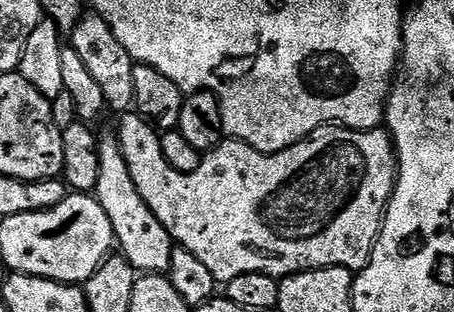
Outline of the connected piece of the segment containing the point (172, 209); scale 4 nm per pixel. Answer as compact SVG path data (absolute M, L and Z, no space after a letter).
M131 111L125 114L121 121L122 126L118 129L119 135L116 143L122 150L122 157L128 163L128 171L136 183L136 189L148 203L152 215L156 215L156 219L160 219L160 223L164 223L175 246L192 251L192 255L196 255L196 259L200 259L200 263L204 263L204 267L208 267L208 271L212 271L215 282L225 285L232 279L236 279L236 275L245 273L263 273L269 277L281 279L291 277L293 273L303 273L309 269L323 269L337 265L351 271L361 271L370 262L374 244L377 243L378 233L382 229L382 221L386 218L386 208L390 205L391 195L394 194L394 184L398 182L398 154L394 147L394 138L385 128L359 131L347 129L337 123L327 123L321 129L313 129L303 141L298 141L295 145L290 145L279 153L261 153L248 143L226 139L203 156L202 165L196 167L196 171L181 173L171 167L168 159L164 159L159 130L155 129L141 113Z

